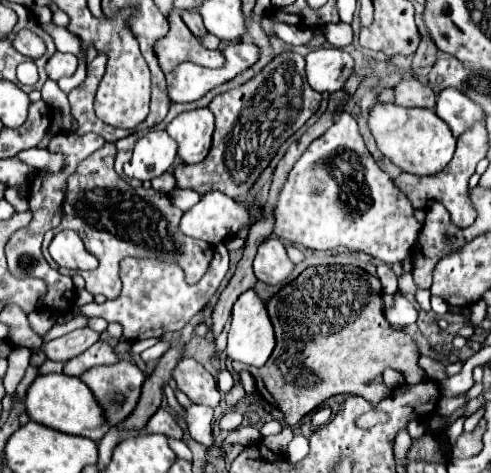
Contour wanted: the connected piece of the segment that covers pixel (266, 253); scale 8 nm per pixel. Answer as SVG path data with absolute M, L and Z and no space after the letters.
M268 238L258 246L258 254L254 258L254 274L258 280L266 284L280 284L292 268L294 264L286 256L284 244L278 238Z

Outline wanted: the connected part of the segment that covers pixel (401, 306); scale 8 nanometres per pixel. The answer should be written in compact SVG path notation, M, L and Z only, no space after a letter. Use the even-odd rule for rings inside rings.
M400 292L394 294L394 306L386 312L386 320L392 326L404 327L415 323L417 318L418 312L414 306Z

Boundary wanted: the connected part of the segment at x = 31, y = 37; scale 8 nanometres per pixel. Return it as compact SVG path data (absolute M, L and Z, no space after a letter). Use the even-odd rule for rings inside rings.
M28 28L20 30L20 32L14 36L12 46L14 46L20 54L24 54L24 56L28 56L28 58L34 58L34 60L44 54L44 42L42 42L42 38L36 36L36 34L34 34L32 30L28 30Z

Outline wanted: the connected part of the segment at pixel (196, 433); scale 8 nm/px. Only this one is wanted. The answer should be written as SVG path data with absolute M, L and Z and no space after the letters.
M190 406L186 408L186 422L188 422L188 430L190 430L190 436L212 448L214 446L214 436L212 436L212 416L214 416L214 410L208 408L208 406Z

